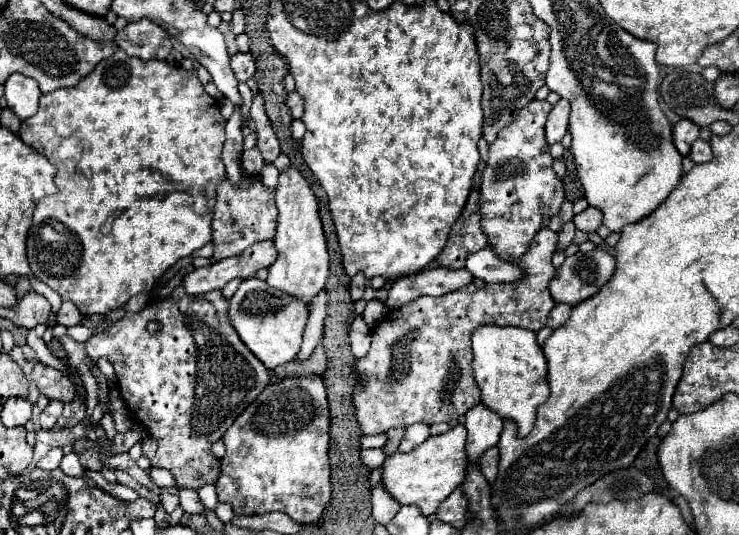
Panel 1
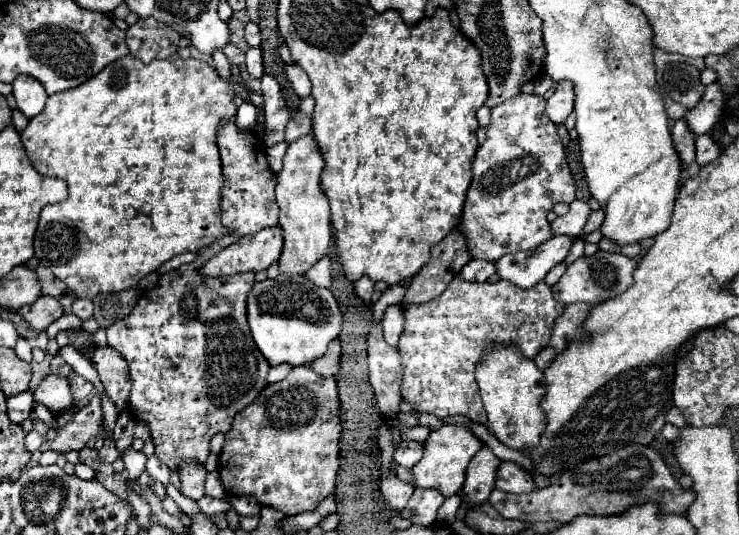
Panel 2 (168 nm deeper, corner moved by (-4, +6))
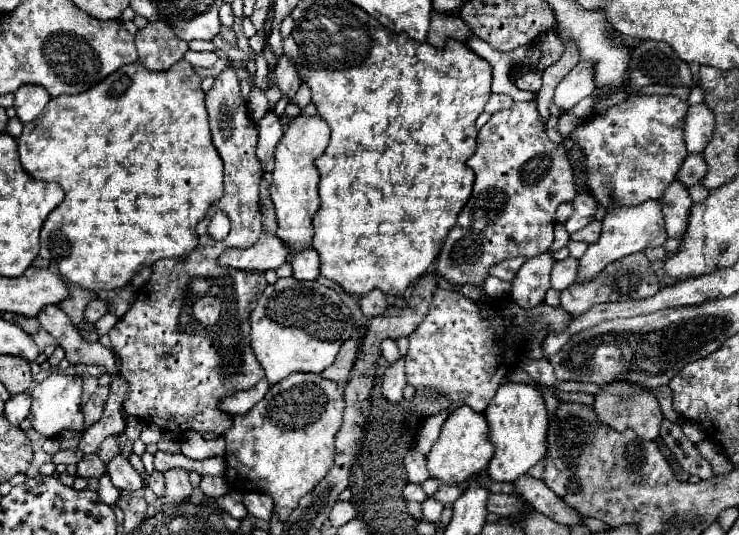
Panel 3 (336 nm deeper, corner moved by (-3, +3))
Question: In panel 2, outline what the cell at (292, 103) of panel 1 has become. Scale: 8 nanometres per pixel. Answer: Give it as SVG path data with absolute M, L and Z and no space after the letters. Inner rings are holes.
M289 64L285 68L285 72L287 72L287 78L289 78L289 82L291 82L291 86L299 98L311 94L311 80L303 68L299 68L297 64Z

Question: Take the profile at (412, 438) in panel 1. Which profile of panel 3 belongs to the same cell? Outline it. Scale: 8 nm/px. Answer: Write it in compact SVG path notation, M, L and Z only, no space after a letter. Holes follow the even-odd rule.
M414 449L408 451L408 455L404 457L404 467L408 473L408 481L412 483L422 483L424 479L428 479L428 471L426 471L426 457Z

